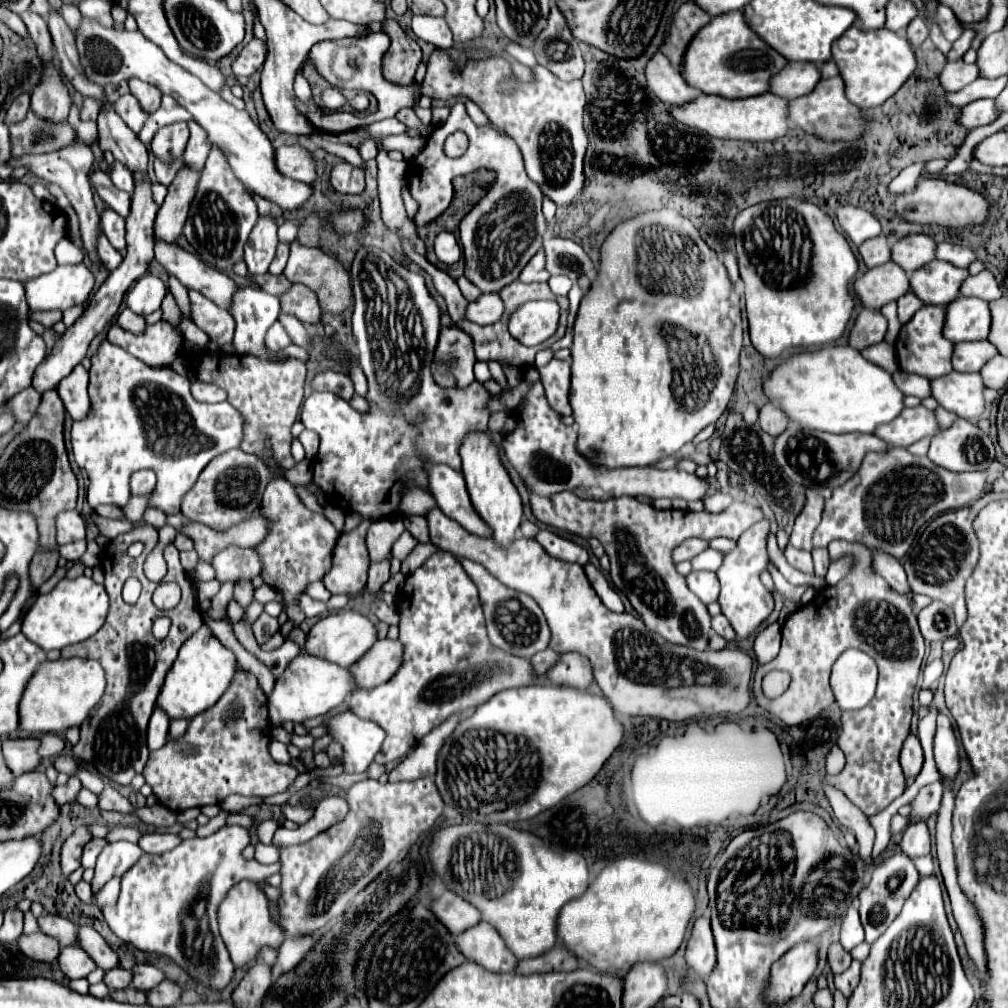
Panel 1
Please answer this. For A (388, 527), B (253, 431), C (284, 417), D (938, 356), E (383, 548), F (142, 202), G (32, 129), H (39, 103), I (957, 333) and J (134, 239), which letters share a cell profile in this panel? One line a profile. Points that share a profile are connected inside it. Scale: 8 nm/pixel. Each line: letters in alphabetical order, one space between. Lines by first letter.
A E
B C
D
F J
G
H
I

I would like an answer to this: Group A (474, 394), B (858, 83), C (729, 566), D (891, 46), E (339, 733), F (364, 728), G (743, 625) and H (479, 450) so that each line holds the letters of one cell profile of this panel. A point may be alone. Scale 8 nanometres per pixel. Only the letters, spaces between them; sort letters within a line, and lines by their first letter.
A
B D
C G
E F
H

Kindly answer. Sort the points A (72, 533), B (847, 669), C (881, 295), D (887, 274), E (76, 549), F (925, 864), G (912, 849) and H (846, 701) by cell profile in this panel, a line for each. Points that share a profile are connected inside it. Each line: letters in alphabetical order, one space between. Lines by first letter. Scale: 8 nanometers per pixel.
A
B H
C D
E
F
G

